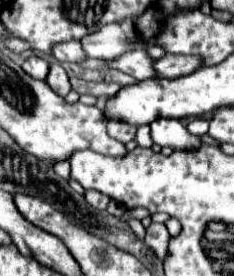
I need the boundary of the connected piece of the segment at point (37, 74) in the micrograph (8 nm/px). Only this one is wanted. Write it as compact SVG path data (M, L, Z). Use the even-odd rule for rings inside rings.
M31 54L31 56L25 60L23 70L25 70L29 76L33 76L33 78L45 80L45 76L47 76L47 72L49 72L49 64L47 64L47 62L45 62L41 56Z

